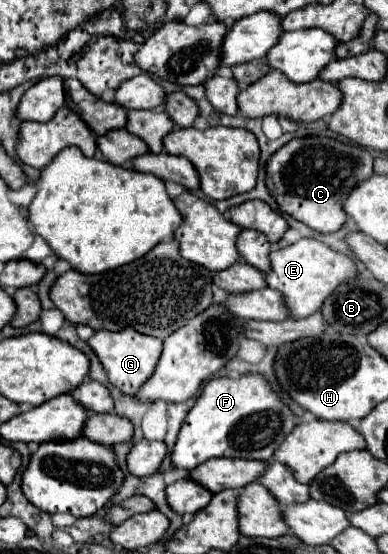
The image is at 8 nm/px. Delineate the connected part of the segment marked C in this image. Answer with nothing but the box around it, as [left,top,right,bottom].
[266,138,372,234]

